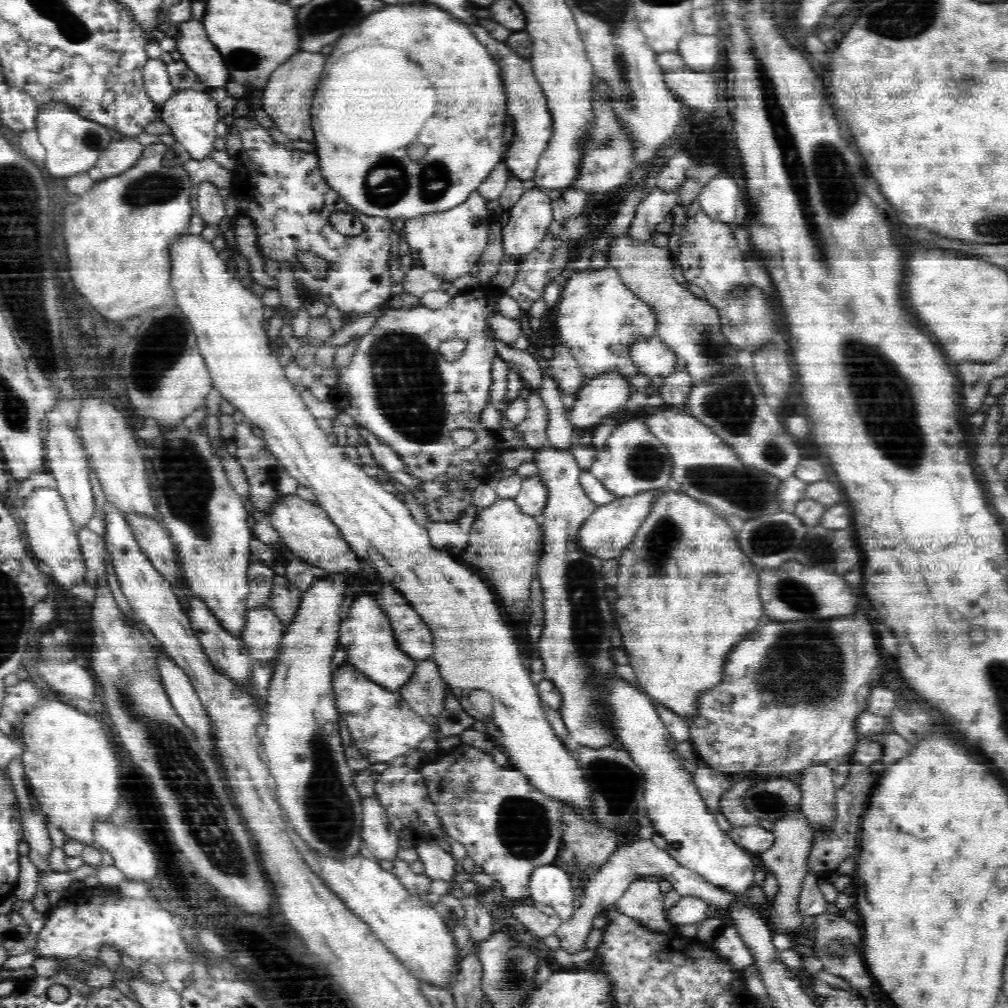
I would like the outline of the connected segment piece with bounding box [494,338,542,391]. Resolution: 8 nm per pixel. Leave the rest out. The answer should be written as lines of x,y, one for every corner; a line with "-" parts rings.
494,338
496,352
501,359
513,366
521,375
521,382
528,386
528,389
538,390
540,388
540,373
542,367
538,355
530,355
527,351
520,351
515,347
510,347
503,341

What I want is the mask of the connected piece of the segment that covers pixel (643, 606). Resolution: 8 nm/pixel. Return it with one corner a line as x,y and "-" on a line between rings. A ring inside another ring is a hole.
668,492
655,498
649,504
648,516
645,517
644,524
640,526
640,530
636,532
632,544
624,549
624,552
616,558
619,562
619,579
614,589
617,594
617,602
615,604
615,618
620,626
620,634
624,638
624,651
630,658
630,664
636,674
636,680
640,689
646,693
655,703
668,707
676,716
682,719
691,717
696,709
696,696
712,686
716,686
722,680
722,668
726,662
726,656
729,650
736,644
736,640
747,637
760,622
760,618
765,614
763,611
761,598
758,598
758,574
754,572
752,562
742,554
740,546
734,542
734,534
728,526
728,522
720,516
716,516
714,512
710,512
708,508
704,508
700,502
696,502
696,497
690,494
680,494
680,492

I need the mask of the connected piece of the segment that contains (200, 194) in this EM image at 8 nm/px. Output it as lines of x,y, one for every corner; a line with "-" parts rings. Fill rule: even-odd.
202,182
195,188
194,209
206,226
218,227
226,218
226,206
219,189
210,182

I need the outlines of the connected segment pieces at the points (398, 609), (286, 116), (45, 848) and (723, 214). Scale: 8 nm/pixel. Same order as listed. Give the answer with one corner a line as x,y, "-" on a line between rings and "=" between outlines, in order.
390,584
376,595
379,605
389,618
392,630
403,649
416,662
430,660
433,654
433,636
420,613
=
298,52
286,64
282,64
272,76
263,92
263,108
280,132
284,132
293,140
312,143
315,139
313,128
310,126
310,106
316,92
317,84
321,81
326,56
314,52
=
24,812
23,839
29,845
29,857
38,867
38,872
52,872
49,867
48,855
54,848
46,825
48,818
34,812
=
716,174
697,197
700,209
712,222
734,225
736,210
744,193
742,186
736,182
736,178

